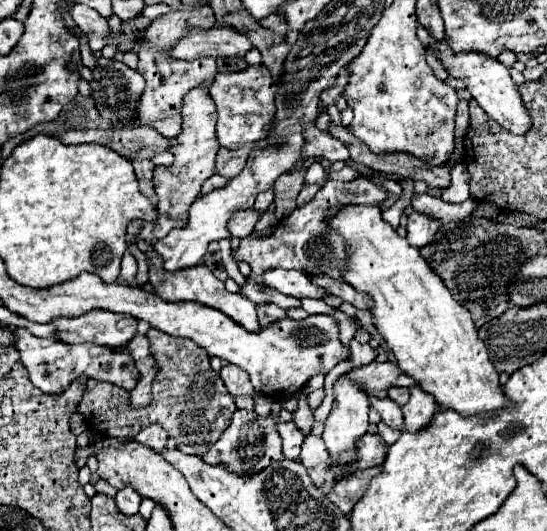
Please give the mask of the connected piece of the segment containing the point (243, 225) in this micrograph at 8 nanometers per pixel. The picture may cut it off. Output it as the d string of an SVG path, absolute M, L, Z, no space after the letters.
M249 208L249 210L241 210L241 212L235 212L227 224L227 230L231 232L231 236L235 238L245 238L253 232L257 220L261 218L261 212L257 212L255 208Z

